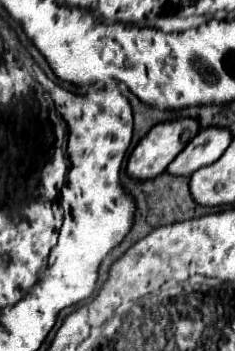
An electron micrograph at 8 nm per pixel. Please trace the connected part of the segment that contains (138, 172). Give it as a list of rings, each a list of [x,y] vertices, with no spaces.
[[[192,117],[158,123],[136,145],[128,159],[126,171],[136,179],[152,179],[154,175],[164,173],[188,141],[198,135],[198,131],[200,123]]]

